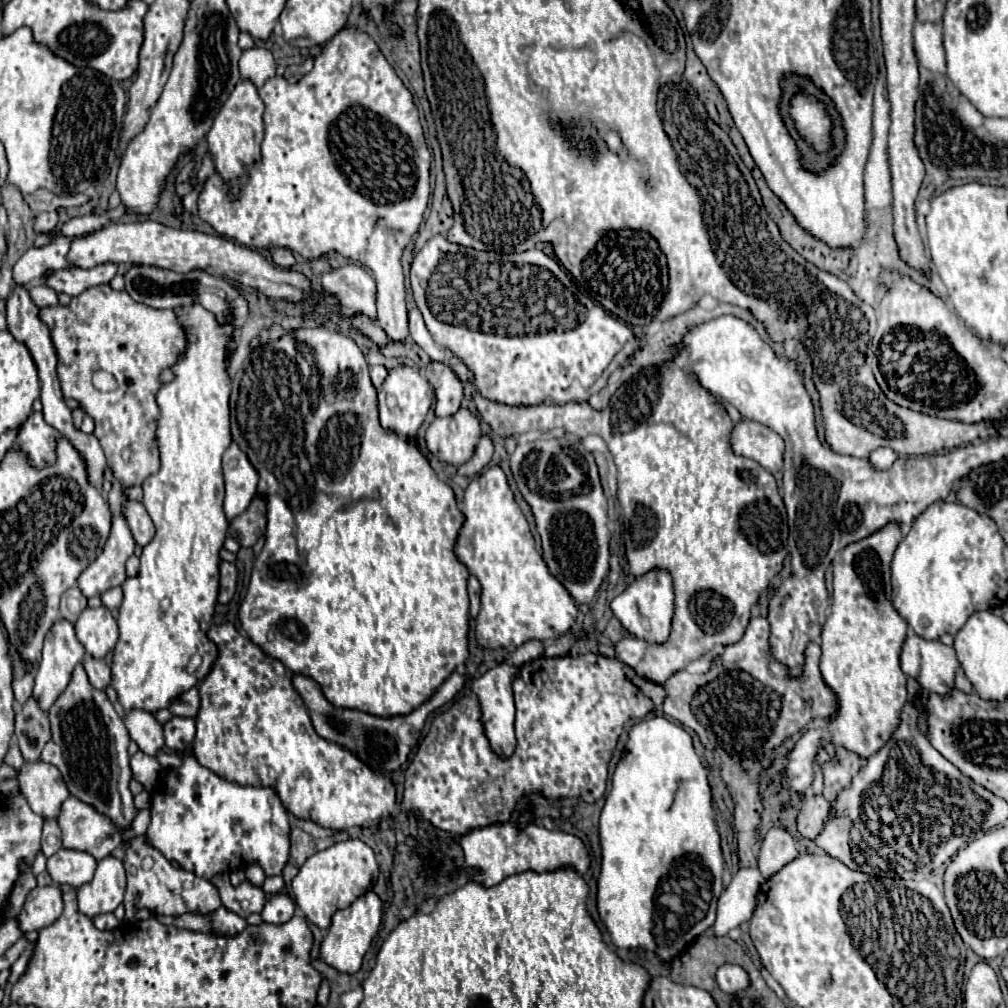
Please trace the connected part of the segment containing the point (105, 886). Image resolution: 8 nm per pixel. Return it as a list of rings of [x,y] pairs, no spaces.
[[[107,856],[99,860],[93,880],[77,890],[79,910],[89,918],[113,912],[123,902],[123,894],[125,894],[123,862],[113,856]]]

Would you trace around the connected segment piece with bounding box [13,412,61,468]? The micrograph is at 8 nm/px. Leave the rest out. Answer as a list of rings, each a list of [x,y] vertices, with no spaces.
[[[33,412],[27,422],[21,426],[21,432],[13,444],[13,448],[21,448],[29,454],[29,462],[35,468],[43,468],[45,464],[55,462],[55,440],[61,434],[51,428],[41,412]]]

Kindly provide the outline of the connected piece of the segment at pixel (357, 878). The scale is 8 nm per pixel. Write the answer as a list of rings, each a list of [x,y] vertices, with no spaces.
[[[345,840],[321,852],[315,852],[315,856],[309,856],[305,864],[299,866],[299,872],[295,874],[295,878],[291,880],[291,888],[295,894],[297,906],[301,908],[305,918],[325,930],[331,926],[333,912],[347,908],[361,894],[371,890],[377,874],[379,874],[379,866],[373,850],[361,840]]]

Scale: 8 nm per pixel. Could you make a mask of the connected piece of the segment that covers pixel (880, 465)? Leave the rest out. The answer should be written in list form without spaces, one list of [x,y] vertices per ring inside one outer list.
[[[877,448],[869,456],[869,462],[875,470],[887,470],[895,460],[897,460],[897,454],[891,448]]]

